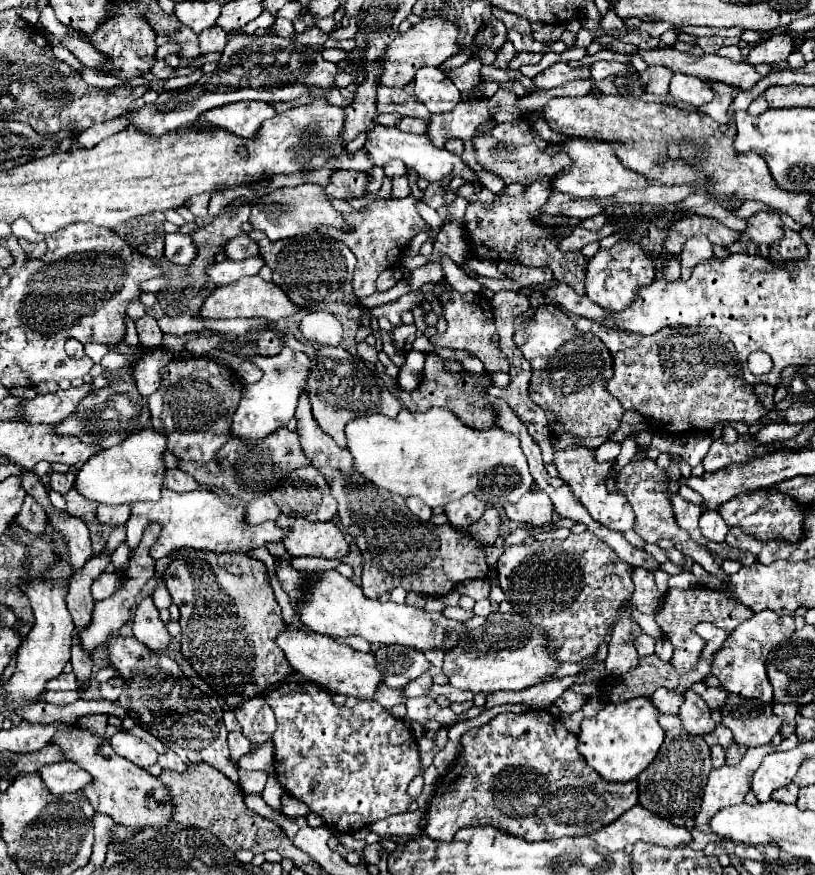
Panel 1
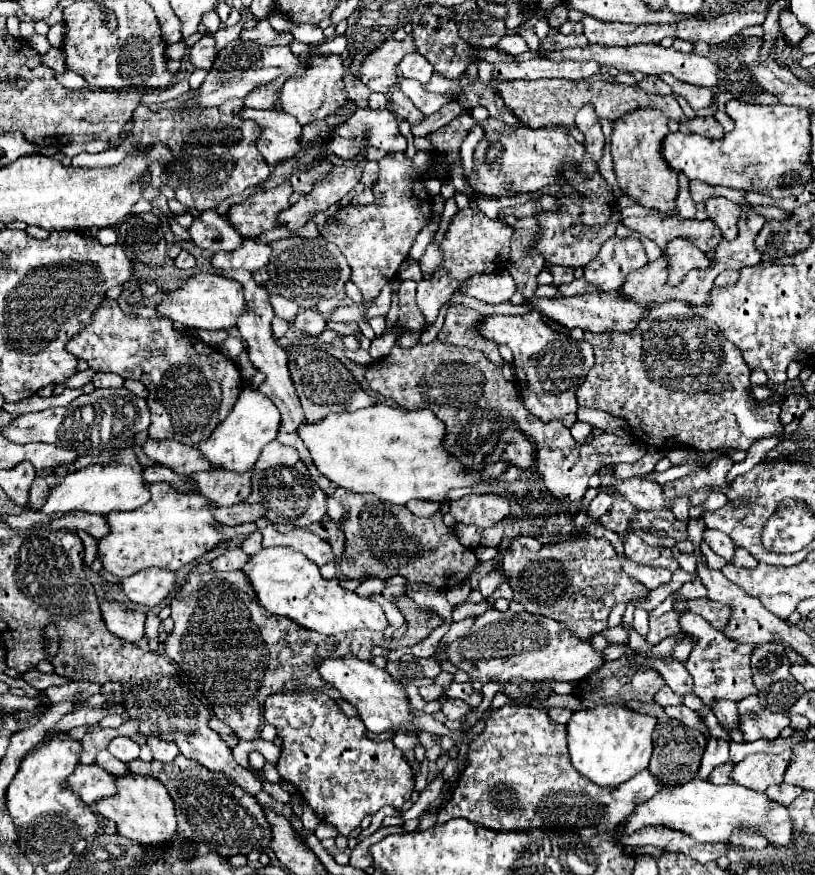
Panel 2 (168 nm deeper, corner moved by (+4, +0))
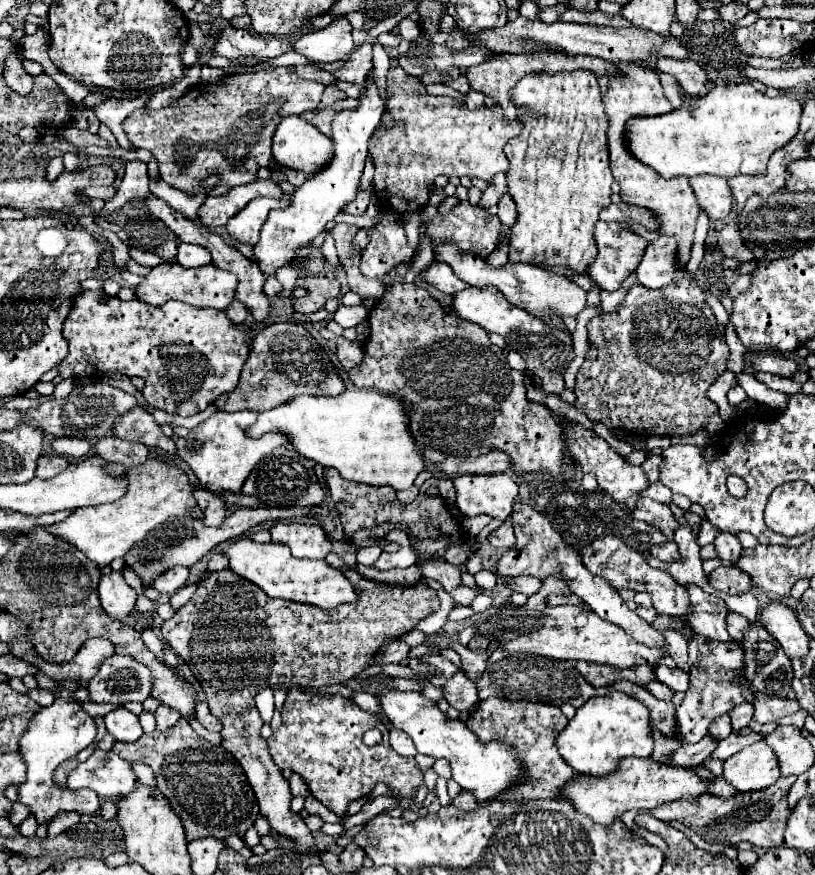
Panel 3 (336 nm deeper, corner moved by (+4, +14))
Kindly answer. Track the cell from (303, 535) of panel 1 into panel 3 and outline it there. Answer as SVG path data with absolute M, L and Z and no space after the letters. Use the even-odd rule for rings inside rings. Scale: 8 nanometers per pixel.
M277 522L269 528L273 542L289 544L291 554L297 558L325 558L331 552L331 540L321 526L303 522Z

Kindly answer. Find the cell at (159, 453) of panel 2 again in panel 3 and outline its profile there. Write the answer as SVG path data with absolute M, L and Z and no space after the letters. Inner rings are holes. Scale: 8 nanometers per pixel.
M133 408L133 412L127 412L117 424L113 424L113 432L117 438L139 442L149 448L161 448L167 454L175 454L177 446L173 438L167 438L161 430L161 426L153 420L153 416L143 408Z

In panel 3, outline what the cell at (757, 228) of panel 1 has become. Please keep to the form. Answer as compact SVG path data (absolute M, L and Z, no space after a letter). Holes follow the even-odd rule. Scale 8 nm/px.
M693 176L689 178L691 188L699 200L699 206L709 214L709 218L725 220L731 212L731 192L725 188L725 180L719 176Z

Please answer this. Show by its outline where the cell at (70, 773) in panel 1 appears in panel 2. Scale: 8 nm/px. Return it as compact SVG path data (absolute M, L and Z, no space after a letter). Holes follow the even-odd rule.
M79 764L67 778L67 784L81 796L85 804L95 804L101 798L117 794L115 776L99 764Z

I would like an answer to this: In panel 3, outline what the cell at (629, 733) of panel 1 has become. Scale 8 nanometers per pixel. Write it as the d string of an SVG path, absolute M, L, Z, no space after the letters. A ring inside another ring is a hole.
M623 692L593 696L581 708L577 708L577 714L559 734L557 746L569 766L593 776L607 776L609 772L615 772L619 762L629 756L651 758L653 732L649 728L649 708Z

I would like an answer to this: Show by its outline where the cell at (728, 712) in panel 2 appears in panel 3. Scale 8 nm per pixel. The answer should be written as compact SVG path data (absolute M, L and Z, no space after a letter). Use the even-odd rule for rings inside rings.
M751 702L739 704L737 708L733 708L733 710L729 712L729 716L731 716L733 730L741 730L741 728L745 728L745 726L751 722L751 718L753 718L753 704L751 704Z

